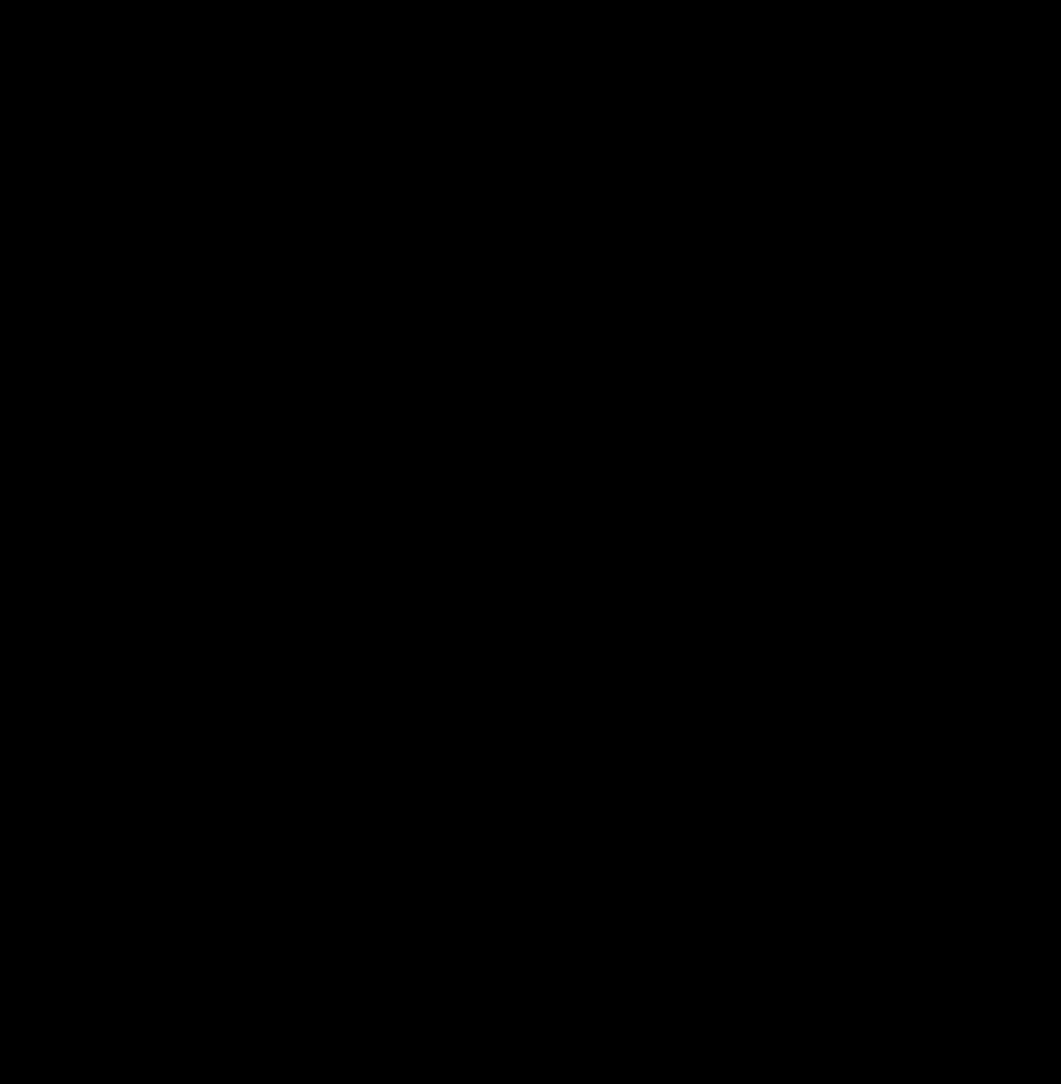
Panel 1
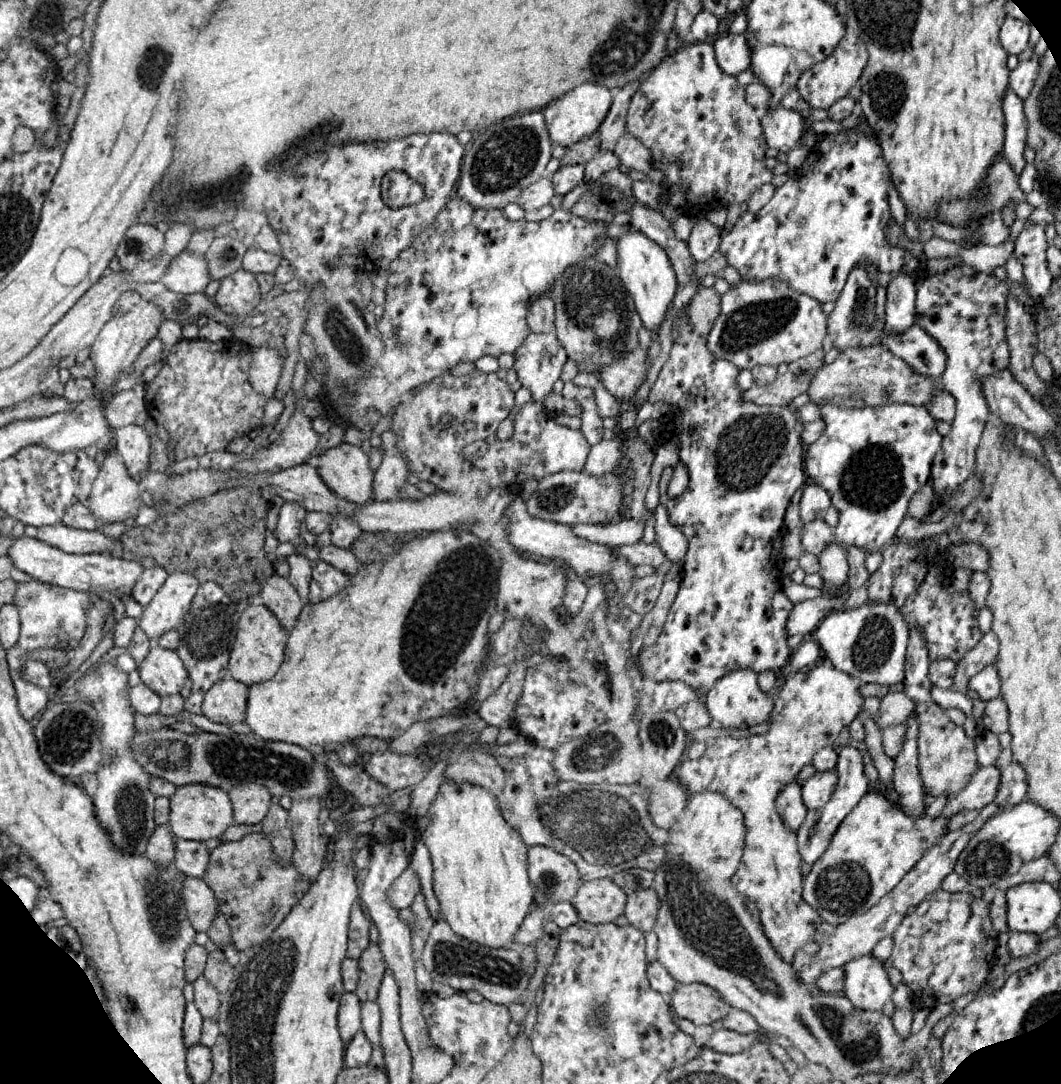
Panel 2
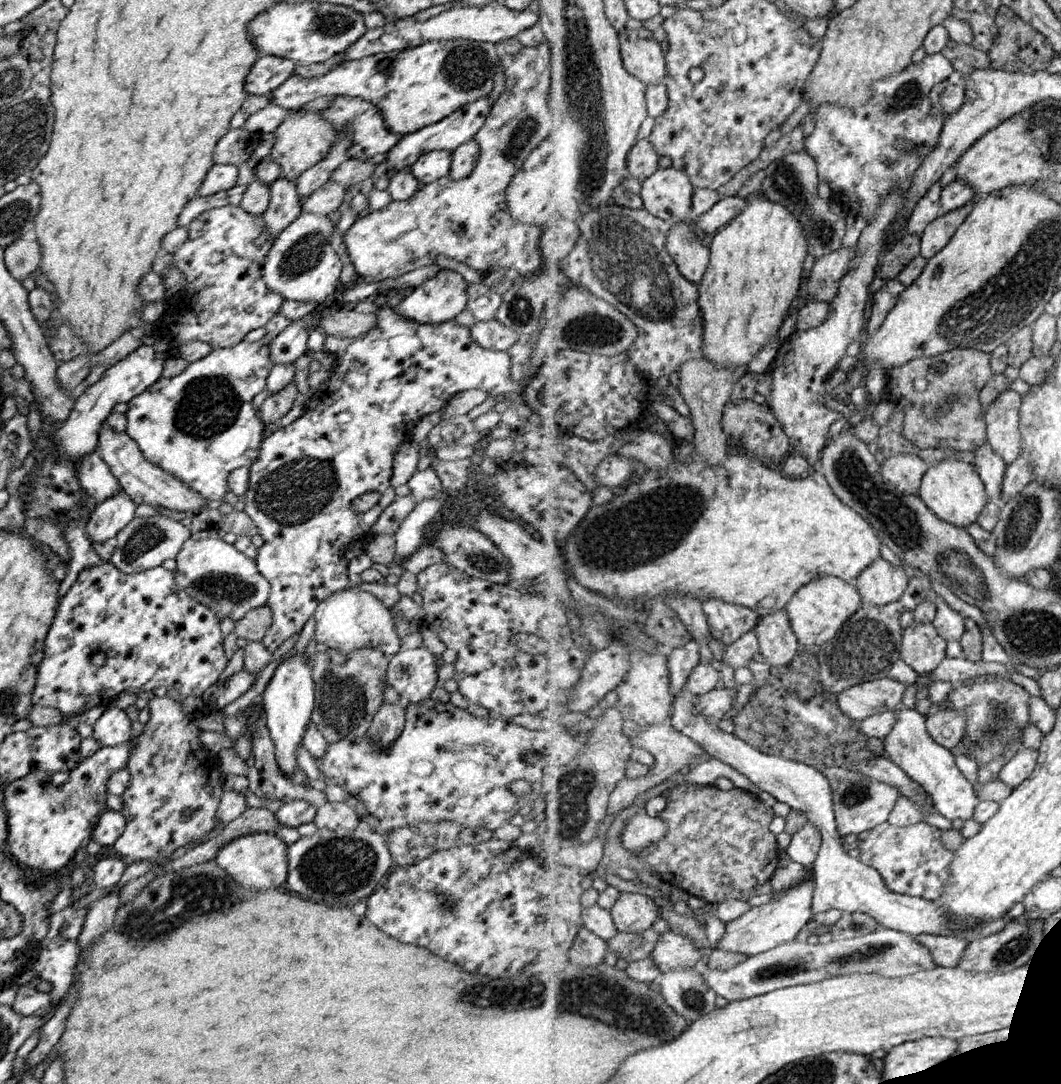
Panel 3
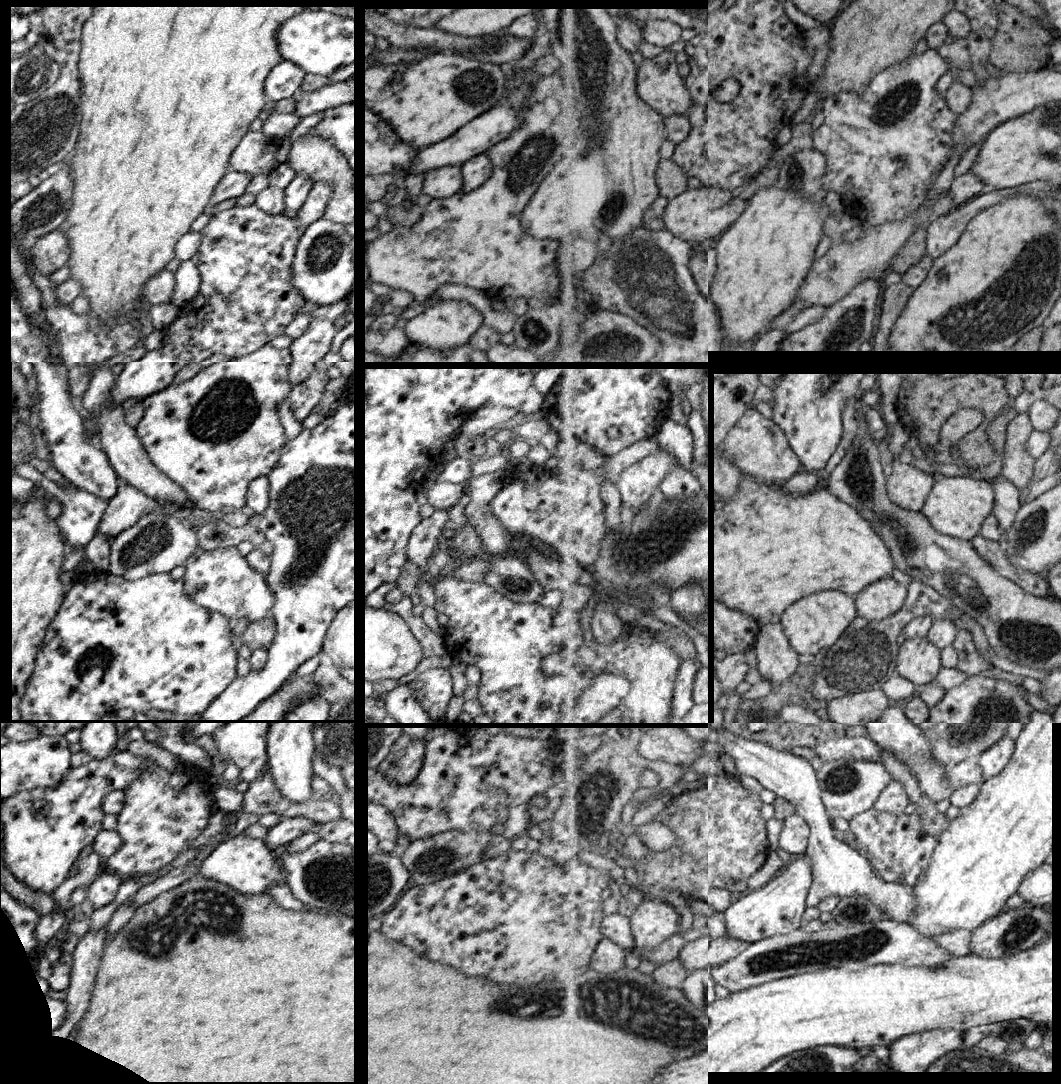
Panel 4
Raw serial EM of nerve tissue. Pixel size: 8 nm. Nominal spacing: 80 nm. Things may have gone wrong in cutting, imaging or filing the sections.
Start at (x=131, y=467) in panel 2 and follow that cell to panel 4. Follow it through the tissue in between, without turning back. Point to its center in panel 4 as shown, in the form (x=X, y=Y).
(x=795, y=835)

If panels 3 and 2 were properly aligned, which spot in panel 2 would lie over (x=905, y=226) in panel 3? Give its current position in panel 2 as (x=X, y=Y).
(x=381, y=1007)

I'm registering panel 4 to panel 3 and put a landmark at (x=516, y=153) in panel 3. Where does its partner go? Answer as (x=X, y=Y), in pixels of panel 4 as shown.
(x=526, y=175)

